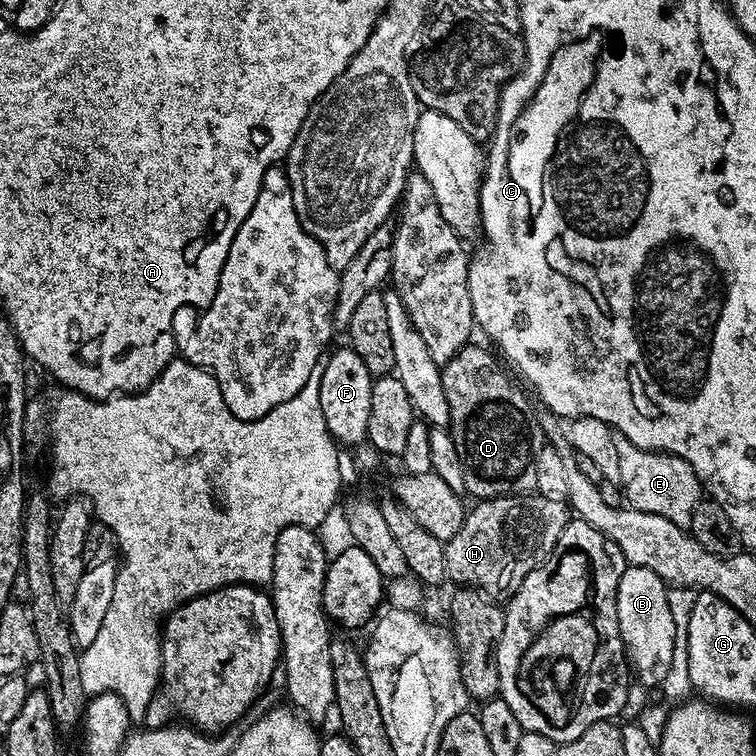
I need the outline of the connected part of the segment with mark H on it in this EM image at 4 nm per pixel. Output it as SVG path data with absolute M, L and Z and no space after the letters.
M517 494L515 496L495 496L492 500L482 500L472 505L464 513L462 530L454 534L444 545L445 570L447 579L453 585L479 588L489 597L499 597L499 592L511 594L535 573L554 550L562 530L570 519L570 509L562 500L551 500L539 494Z

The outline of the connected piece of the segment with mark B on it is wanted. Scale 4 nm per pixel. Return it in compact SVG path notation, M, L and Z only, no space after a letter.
M625 567L618 582L616 609L624 655L628 657L631 675L649 690L655 689L655 684L663 685L666 670L670 670L670 658L674 658L676 627L670 615L668 589L666 581L649 568Z

